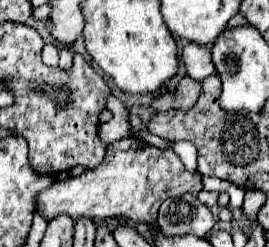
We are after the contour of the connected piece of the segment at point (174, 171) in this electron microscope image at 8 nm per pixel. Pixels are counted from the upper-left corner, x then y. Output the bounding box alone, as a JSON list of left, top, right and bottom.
[37,137,203,225]

